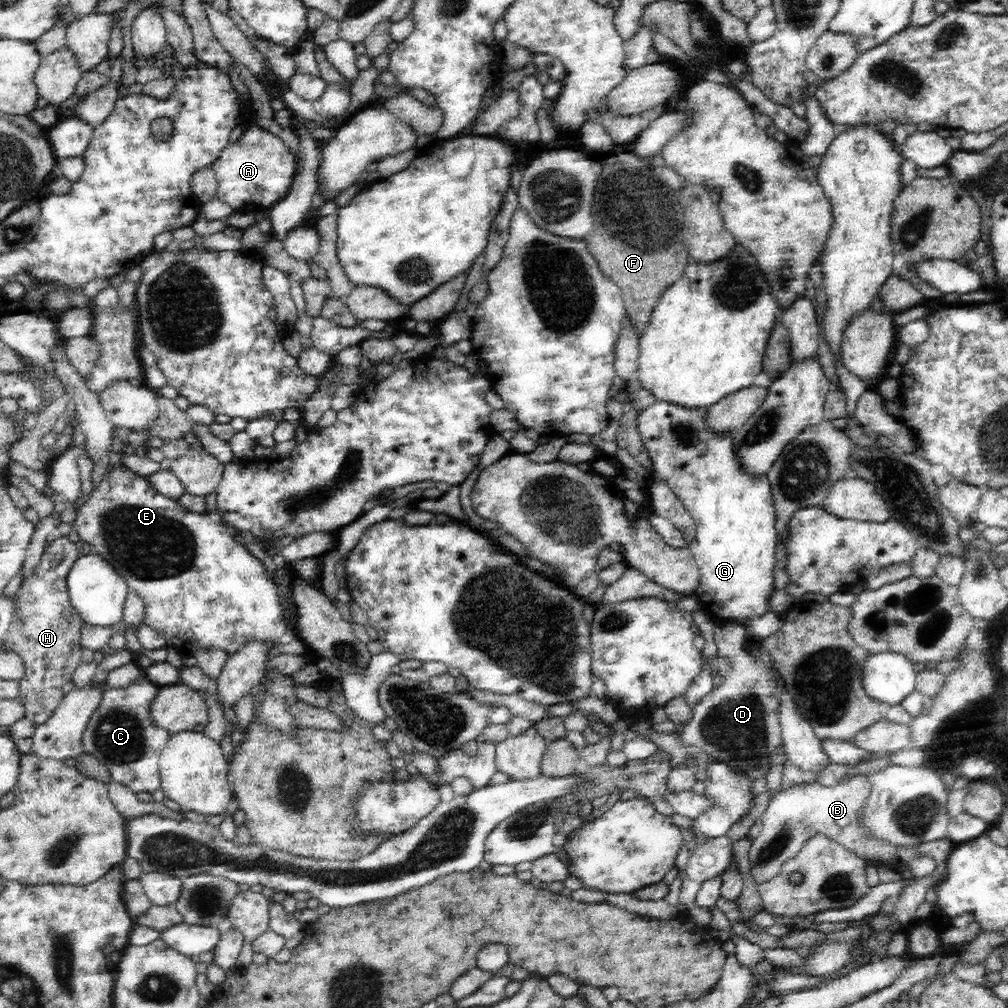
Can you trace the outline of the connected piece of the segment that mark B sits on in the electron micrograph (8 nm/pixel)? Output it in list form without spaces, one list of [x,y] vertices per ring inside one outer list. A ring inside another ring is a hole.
[[[866,774],[852,776],[828,788],[818,781],[793,787],[778,792],[776,796],[770,798],[769,803],[763,806],[762,830],[751,842],[749,849],[751,873],[757,884],[773,879],[781,870],[782,864],[794,858],[804,842],[816,834],[828,836],[830,840],[850,849],[850,852],[867,862],[875,858],[883,862],[883,866],[892,870],[899,870],[901,873],[910,870],[911,878],[914,880],[929,875],[935,870],[936,860],[920,854],[918,845],[896,847],[882,842],[882,839],[870,838],[870,835],[864,835],[862,830],[859,830],[859,810],[863,808],[871,792],[870,781],[866,779]]]

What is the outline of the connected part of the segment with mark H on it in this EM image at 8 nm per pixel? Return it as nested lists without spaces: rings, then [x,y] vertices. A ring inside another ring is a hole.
[[[57,534],[57,538],[43,549],[42,556],[39,557],[38,566],[34,568],[34,572],[23,580],[16,592],[10,626],[8,626],[6,636],[4,636],[5,650],[16,652],[24,662],[25,675],[18,682],[20,684],[20,694],[18,694],[17,700],[24,706],[26,719],[35,723],[35,725],[45,724],[53,716],[64,696],[60,688],[64,684],[73,681],[74,672],[82,663],[80,628],[82,628],[85,620],[70,602],[66,584],[68,572],[70,572],[72,564],[79,556],[76,543],[70,541],[68,536],[63,537]]]

